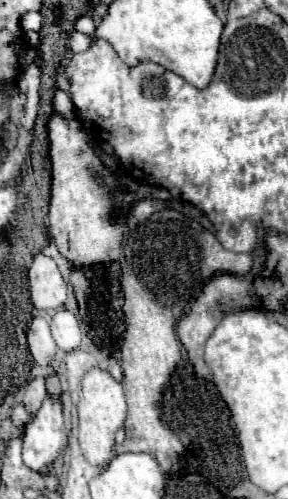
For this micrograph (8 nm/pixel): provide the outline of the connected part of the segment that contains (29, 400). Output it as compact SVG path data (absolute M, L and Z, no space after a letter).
M36 376L36 378L32 378L30 382L28 382L28 386L26 386L26 390L24 390L24 406L26 406L26 410L28 410L28 414L36 414L36 410L38 410L38 406L42 404L42 398L44 398L44 394L46 394L46 386L44 386L44 378L42 376Z

